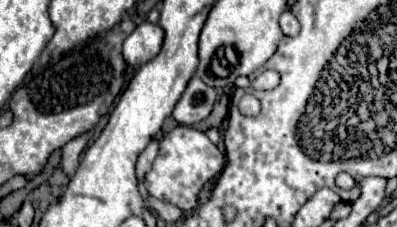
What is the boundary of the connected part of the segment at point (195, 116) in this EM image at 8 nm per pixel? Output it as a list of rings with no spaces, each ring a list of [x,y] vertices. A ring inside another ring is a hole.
[[[194,76],[188,82],[180,100],[176,102],[172,118],[184,126],[198,124],[200,120],[204,120],[212,112],[214,102],[216,102],[214,88],[208,88],[202,80],[196,80],[196,76]]]

